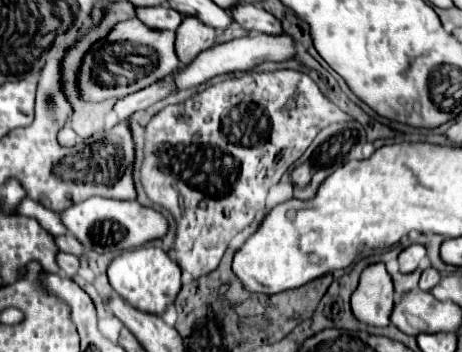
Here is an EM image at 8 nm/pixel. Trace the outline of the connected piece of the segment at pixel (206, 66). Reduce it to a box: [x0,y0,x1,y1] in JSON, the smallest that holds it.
[177,33,295,91]

